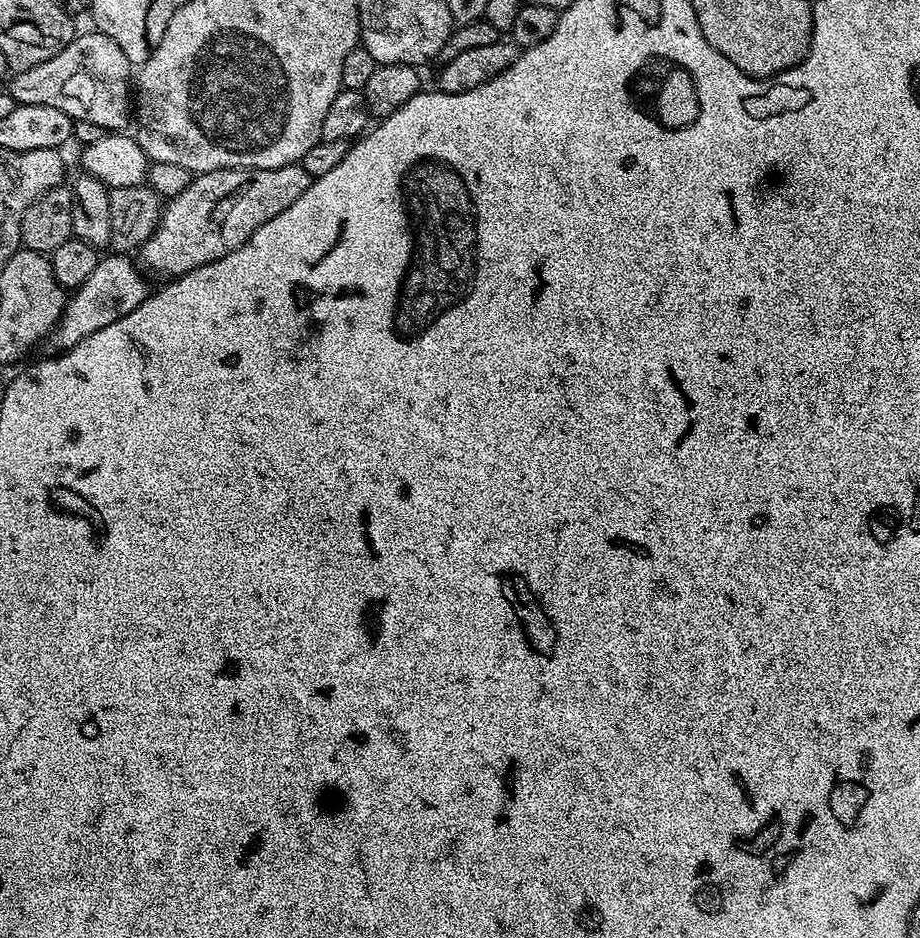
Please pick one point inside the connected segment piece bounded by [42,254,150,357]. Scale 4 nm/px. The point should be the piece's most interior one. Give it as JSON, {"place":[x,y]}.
{"place":[115,286]}

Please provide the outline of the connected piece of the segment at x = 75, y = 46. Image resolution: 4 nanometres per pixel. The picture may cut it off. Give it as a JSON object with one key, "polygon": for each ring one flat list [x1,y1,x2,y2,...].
{"polygon":[[95,30,77,35,58,54,30,70,15,73,6,90,22,105,54,106,73,121,88,121,108,132,125,128,130,120,132,65,122,48]]}

